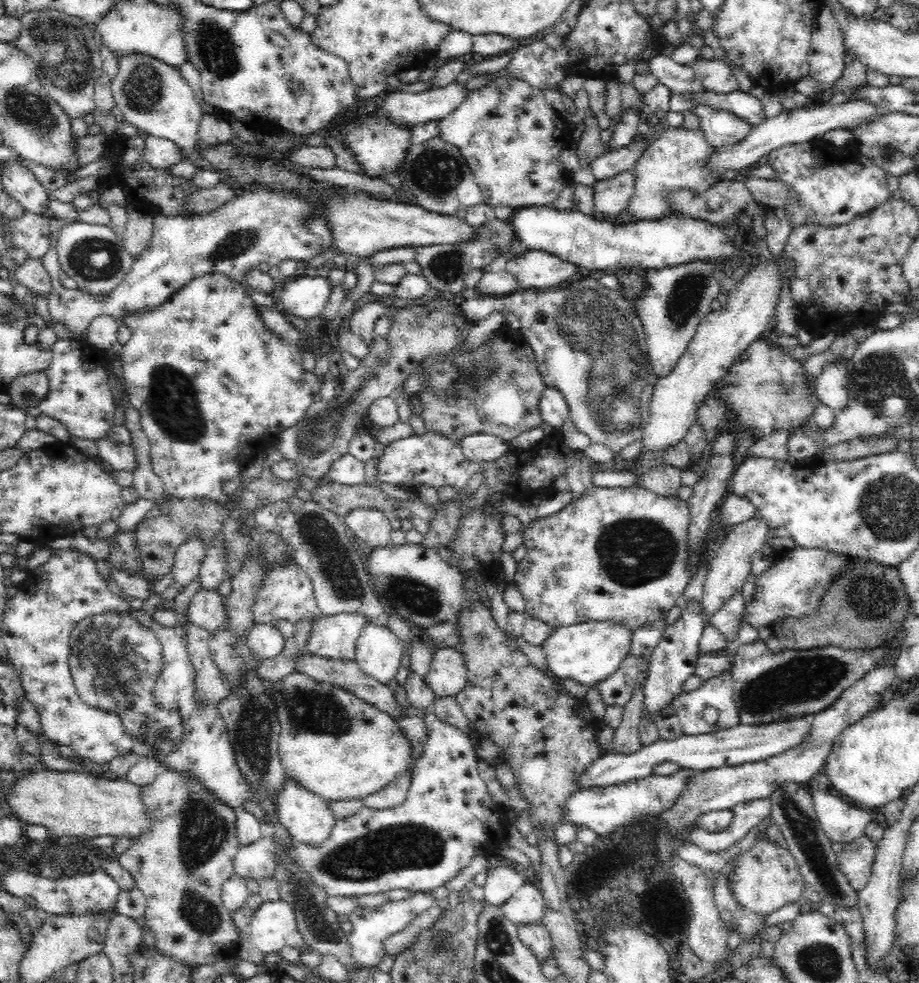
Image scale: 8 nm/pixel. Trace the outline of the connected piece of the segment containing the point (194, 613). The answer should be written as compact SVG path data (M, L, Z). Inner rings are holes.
M201 589L188 604L187 616L192 626L212 634L227 619L223 596L220 596L218 589Z

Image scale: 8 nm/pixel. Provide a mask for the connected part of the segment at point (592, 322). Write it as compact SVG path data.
M582 273L574 281L562 288L542 291L525 290L524 292L515 292L504 296L504 306L507 310L511 310L517 316L517 319L520 319L520 333L533 350L537 360L537 369L540 371L544 385L548 388L554 388L564 395L565 401L570 409L569 416L577 430L588 435L592 443L603 444L616 453L618 451L620 452L622 448L626 448L628 444L632 444L632 442L636 442L636 440L640 440L640 438L643 437L644 426L646 426L646 423L649 421L648 400L650 400L653 387L660 377L654 372L649 359L643 324L640 322L636 312L633 312L632 305L628 306L628 302L621 296L620 289L604 289L594 278L582 278L582 276L586 276L586 274Z

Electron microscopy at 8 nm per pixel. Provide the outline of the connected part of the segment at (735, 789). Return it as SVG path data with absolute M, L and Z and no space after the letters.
M892 663L885 667L882 665L872 669L854 686L844 690L834 704L825 708L823 712L814 714L810 718L810 731L800 740L800 744L796 744L790 750L760 762L749 762L740 766L720 767L698 772L692 780L688 781L687 787L677 797L675 805L672 805L667 811L661 812L659 818L665 820L667 832L674 834L676 830L690 826L696 816L704 813L719 810L732 811L737 804L769 798L776 787L792 783L806 785L806 782L814 778L820 768L825 766L825 761L836 738L853 723L865 718L881 705L883 695L891 688L895 676L896 672Z

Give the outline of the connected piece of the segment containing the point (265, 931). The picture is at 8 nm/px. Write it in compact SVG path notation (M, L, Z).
M281 899L263 901L253 914L253 919L249 924L246 938L251 942L254 948L257 948L260 952L267 955L271 952L279 952L282 947L287 945L287 939L296 931L296 915L291 903L284 902Z

